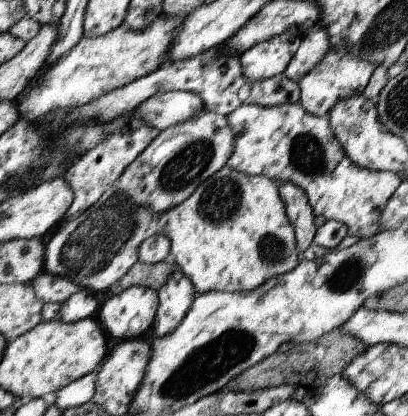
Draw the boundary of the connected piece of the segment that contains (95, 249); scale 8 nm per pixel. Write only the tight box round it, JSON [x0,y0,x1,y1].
[44,165,302,295]

